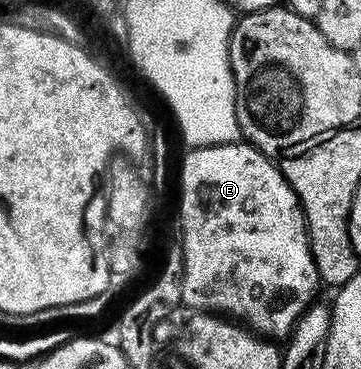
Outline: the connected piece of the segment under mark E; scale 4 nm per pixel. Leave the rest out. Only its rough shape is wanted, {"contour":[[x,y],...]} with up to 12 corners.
{"contour":[[243,140],[182,155],[182,305],[286,339],[321,286]]}

